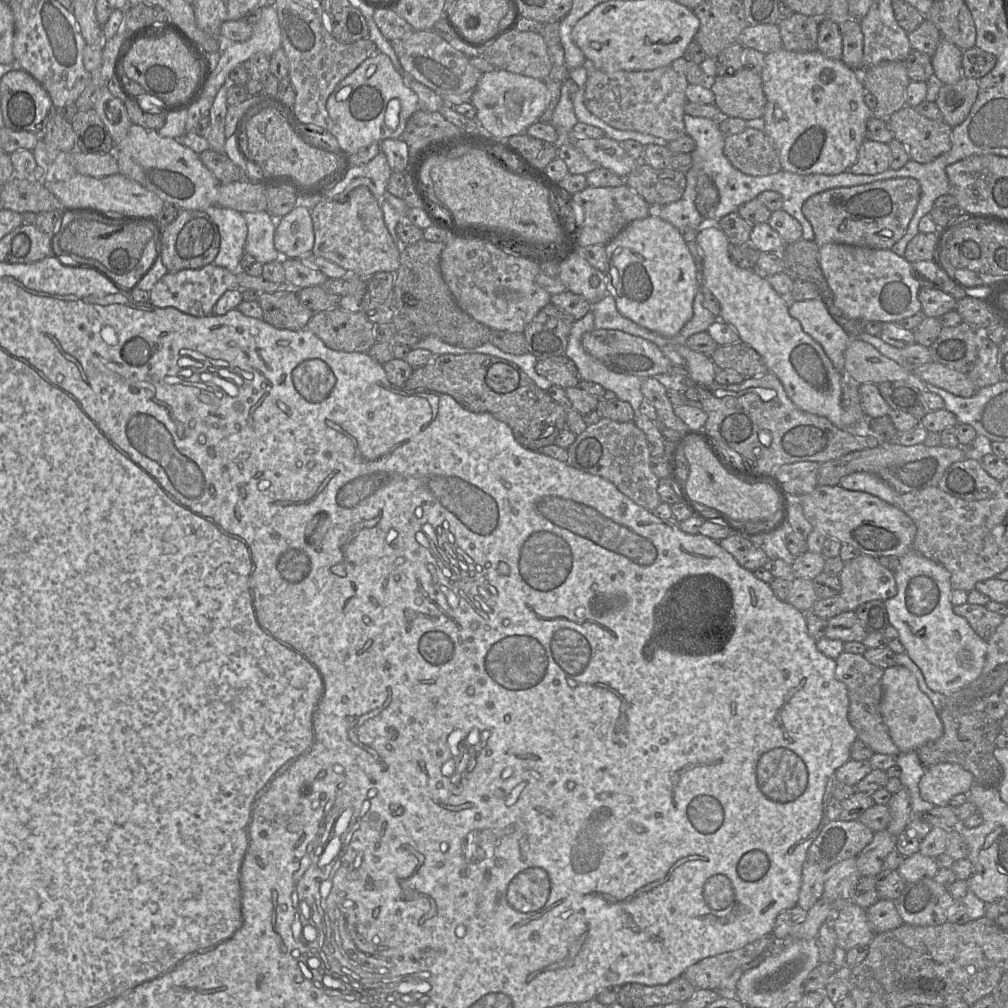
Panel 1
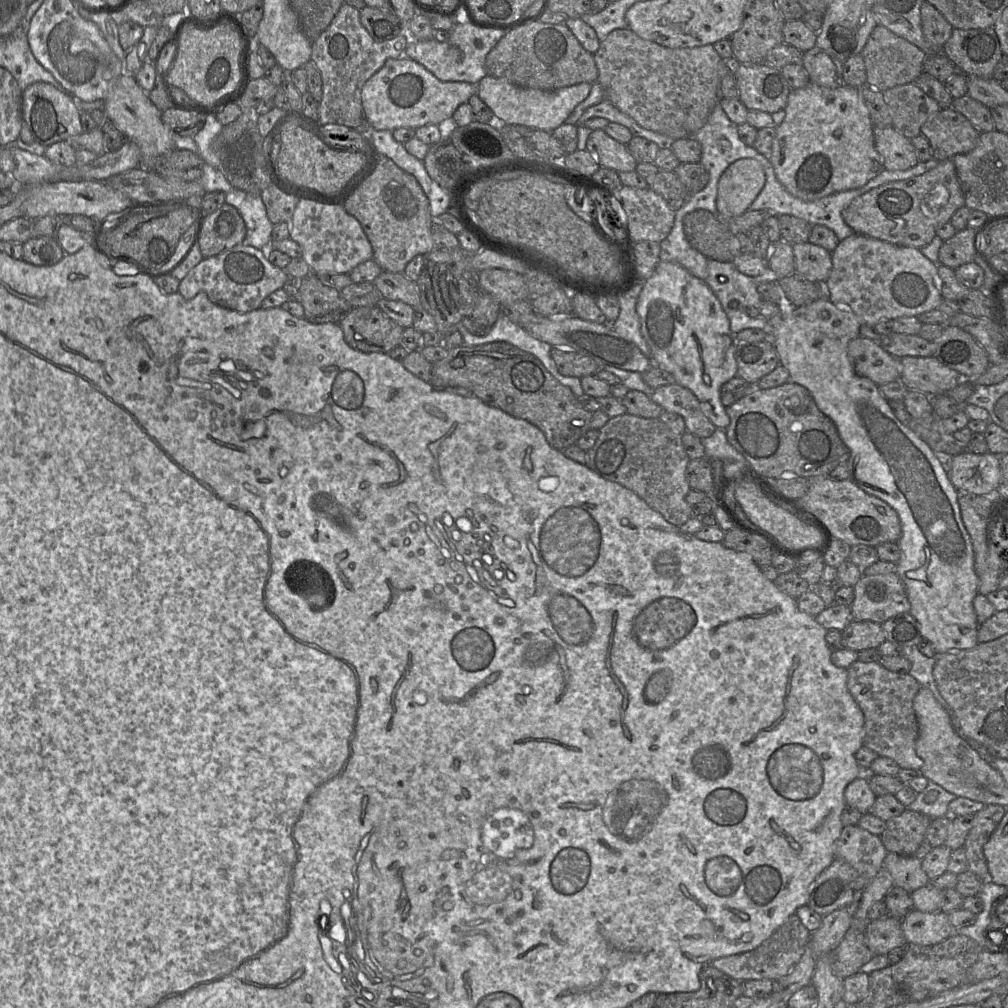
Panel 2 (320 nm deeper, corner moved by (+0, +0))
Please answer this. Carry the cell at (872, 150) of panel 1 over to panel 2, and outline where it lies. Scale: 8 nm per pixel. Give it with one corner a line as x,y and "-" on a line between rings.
874,126
874,142
886,170
907,170
919,163
910,139
892,126
884,128

